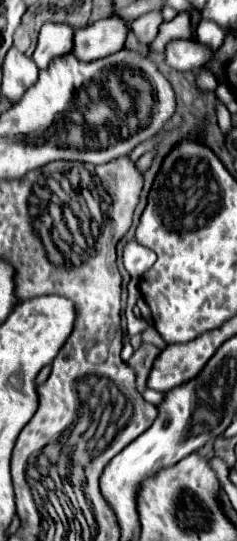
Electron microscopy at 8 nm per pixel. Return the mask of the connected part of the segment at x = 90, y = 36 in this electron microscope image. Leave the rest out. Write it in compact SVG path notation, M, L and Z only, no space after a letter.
M121 18L97 20L85 28L75 30L71 54L81 62L99 60L103 56L119 52L123 48L125 34L127 28Z

